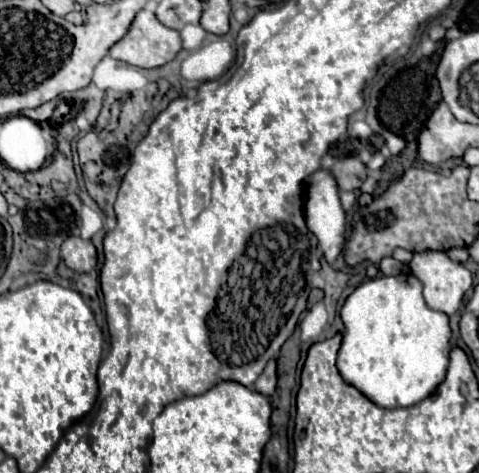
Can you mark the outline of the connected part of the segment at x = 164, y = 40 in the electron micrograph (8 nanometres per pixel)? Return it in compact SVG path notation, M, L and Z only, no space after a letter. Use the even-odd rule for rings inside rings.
M145 7L137 13L137 19L133 21L133 27L129 29L129 35L125 35L125 39L121 39L119 43L115 43L109 51L109 55L113 59L125 61L133 67L141 67L141 69L149 69L149 67L161 67L167 61L175 59L177 53L183 49L183 39L179 35L179 31L165 27L153 13L153 9Z

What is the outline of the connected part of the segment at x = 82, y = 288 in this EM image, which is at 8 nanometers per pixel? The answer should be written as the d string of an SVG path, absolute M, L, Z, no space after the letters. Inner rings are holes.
M97 273L82 274L75 279L75 289L85 297L85 299L95 299L98 297L97 289L99 280Z

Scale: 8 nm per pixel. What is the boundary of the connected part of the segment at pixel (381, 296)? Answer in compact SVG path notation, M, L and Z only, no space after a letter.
M401 273L395 277L375 277L361 283L345 301L341 309L341 319L345 323L343 343L337 355L337 369L345 383L361 391L367 399L379 407L409 407L425 397L429 397L437 385L445 379L451 353L451 327L449 317L441 311L427 307L423 299L423 283L411 275Z

